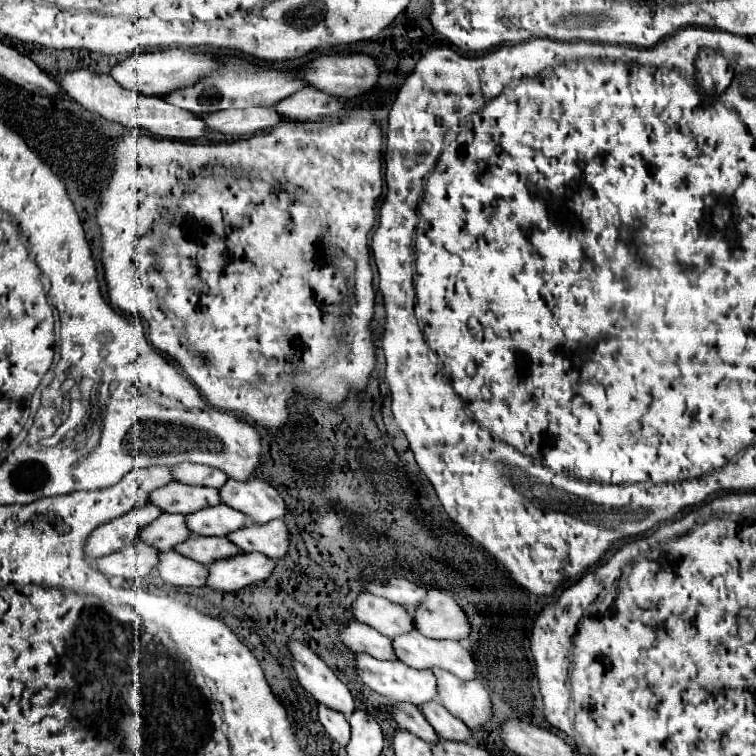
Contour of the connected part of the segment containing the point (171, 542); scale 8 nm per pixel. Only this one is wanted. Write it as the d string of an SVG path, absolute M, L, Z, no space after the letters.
M163 514L159 520L153 520L137 540L143 540L145 544L151 544L157 550L171 550L175 544L189 538L189 530L185 526L185 516L179 514Z

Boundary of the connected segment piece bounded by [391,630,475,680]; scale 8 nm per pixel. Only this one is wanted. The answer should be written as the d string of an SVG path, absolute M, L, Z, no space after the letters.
M417 630L391 640L397 660L411 668L441 668L461 680L475 678L475 662L469 650L465 650L457 640L433 640Z

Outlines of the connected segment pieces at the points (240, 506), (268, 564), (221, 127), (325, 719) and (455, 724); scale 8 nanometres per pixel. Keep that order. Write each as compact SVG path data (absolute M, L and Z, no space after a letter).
M229 478L227 484L219 488L219 498L223 500L223 504L249 516L255 524L283 518L287 512L279 492L261 478L251 478L245 482Z
M259 552L235 554L229 558L221 558L219 562L211 562L211 566L207 566L207 586L221 592L237 592L249 584L267 580L273 568L275 562Z
M265 106L243 110L219 110L201 118L211 132L229 136L253 136L255 132L273 128L281 120L275 110Z
M319 704L319 722L333 740L337 740L343 746L349 742L349 722L345 714Z
M431 700L427 704L419 704L419 710L423 716L427 716L427 722L435 728L439 738L453 740L453 742L471 742L471 730L453 714L443 708L437 700Z

